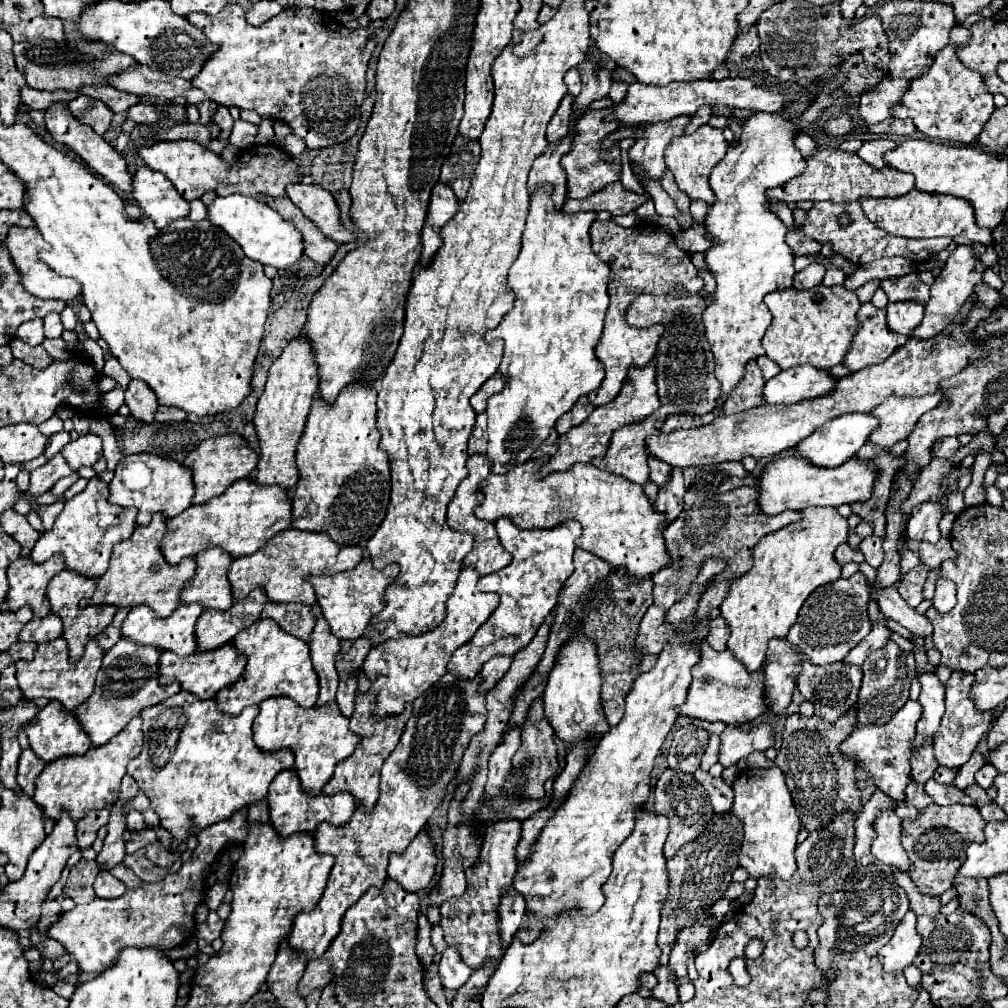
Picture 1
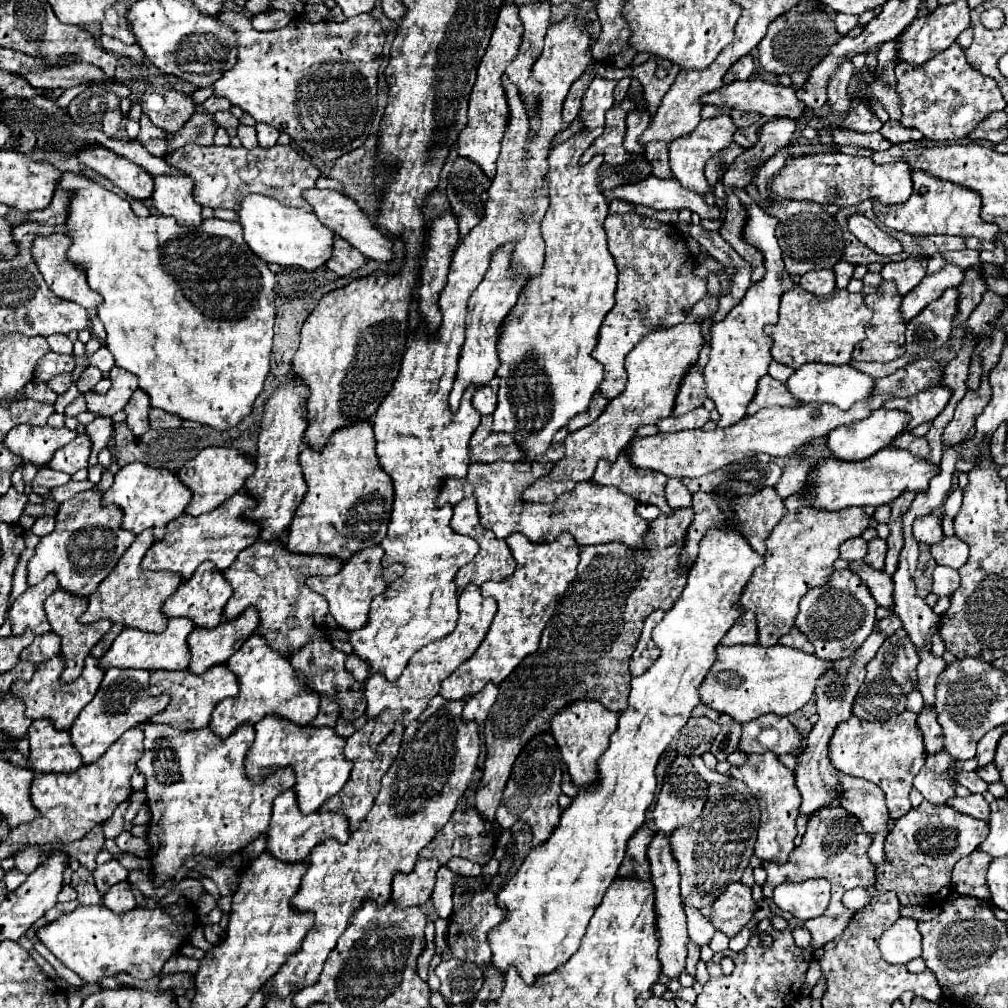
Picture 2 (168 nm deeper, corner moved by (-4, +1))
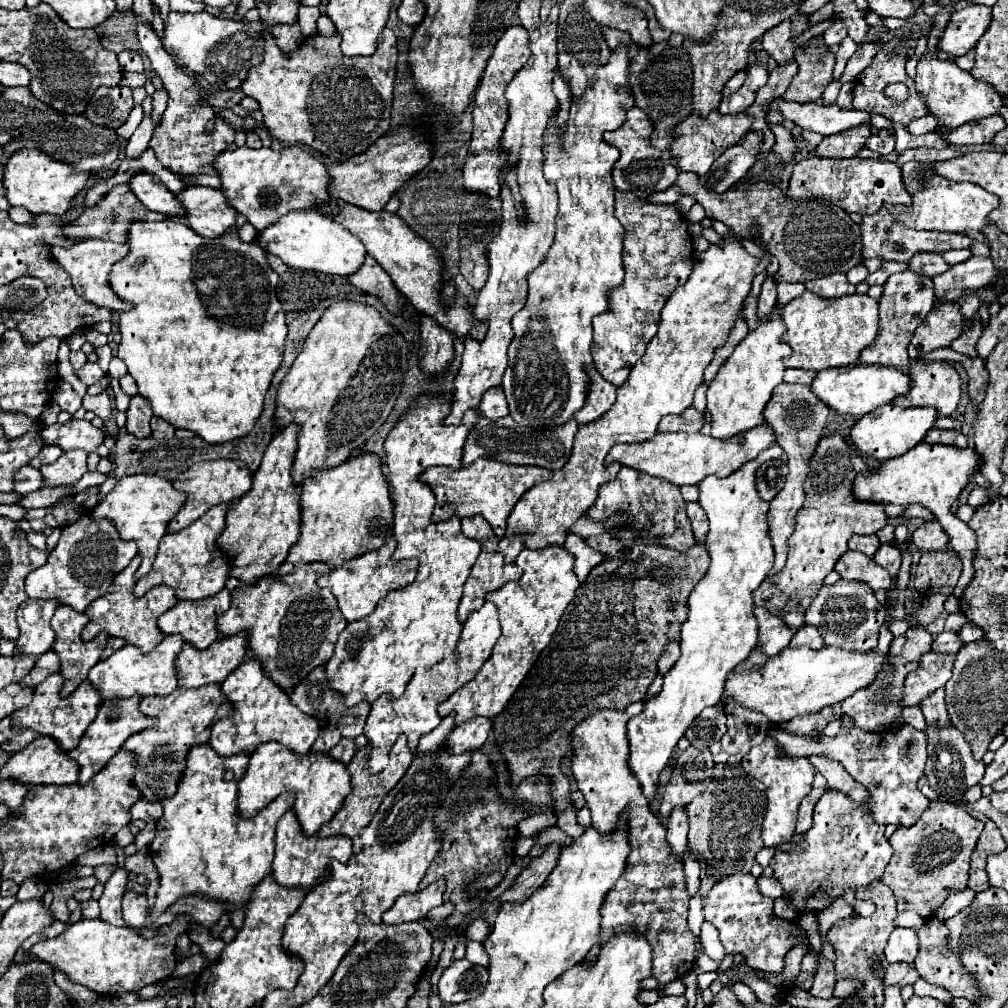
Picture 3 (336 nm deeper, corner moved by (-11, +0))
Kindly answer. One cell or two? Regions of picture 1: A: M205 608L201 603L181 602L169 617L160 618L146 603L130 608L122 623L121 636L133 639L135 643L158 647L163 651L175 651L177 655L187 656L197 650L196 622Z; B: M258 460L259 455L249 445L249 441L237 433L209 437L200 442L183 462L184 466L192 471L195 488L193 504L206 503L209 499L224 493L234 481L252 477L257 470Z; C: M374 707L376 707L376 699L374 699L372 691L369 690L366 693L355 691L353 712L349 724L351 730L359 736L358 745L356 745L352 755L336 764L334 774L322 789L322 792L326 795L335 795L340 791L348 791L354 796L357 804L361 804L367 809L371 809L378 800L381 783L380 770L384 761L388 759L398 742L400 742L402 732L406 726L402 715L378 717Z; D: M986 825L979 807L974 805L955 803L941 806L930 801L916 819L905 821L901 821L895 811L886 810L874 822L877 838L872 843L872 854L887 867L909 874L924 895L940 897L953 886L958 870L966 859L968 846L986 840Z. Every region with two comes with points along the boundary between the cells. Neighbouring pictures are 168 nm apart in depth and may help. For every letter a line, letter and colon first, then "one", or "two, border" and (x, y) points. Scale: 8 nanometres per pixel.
A: one
B: one
C: one
D: two, border (901, 821), (901, 844), (910, 861), (909, 873)

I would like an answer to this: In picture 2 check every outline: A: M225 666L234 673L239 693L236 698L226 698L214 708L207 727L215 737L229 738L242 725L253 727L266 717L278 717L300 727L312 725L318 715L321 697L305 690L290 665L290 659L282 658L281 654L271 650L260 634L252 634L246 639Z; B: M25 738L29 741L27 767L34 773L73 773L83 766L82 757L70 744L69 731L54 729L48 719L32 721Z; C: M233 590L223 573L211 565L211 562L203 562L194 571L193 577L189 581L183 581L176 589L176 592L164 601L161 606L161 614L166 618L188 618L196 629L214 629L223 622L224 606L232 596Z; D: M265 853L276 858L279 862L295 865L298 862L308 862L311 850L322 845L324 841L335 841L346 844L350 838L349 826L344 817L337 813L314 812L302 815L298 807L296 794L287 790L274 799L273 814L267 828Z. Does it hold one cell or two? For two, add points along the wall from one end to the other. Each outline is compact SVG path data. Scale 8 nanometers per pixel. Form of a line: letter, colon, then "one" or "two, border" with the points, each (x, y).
A: one
B: one
C: one
D: one

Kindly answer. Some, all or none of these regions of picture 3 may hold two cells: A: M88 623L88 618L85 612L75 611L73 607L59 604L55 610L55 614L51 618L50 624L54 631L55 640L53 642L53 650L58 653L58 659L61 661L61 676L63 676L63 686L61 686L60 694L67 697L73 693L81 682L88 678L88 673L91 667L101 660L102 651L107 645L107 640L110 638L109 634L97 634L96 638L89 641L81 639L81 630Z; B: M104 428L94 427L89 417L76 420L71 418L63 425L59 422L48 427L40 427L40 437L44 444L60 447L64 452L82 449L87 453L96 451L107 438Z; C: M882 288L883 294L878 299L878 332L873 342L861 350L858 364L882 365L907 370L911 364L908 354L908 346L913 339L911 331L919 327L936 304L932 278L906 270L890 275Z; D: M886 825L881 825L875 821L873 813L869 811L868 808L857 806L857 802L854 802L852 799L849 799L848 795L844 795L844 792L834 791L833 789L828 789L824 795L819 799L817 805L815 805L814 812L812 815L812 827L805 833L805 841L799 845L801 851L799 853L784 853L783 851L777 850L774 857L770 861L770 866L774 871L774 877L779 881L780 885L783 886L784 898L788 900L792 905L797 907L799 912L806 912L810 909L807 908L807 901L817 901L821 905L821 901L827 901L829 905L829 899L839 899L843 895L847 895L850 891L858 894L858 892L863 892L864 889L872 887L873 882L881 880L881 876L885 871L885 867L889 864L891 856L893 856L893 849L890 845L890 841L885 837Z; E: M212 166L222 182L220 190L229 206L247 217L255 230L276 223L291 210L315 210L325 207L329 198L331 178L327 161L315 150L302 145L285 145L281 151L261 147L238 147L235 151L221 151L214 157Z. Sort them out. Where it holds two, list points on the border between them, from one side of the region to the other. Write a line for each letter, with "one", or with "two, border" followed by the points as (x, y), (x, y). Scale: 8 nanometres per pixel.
A: one
B: one
C: one
D: one
E: one

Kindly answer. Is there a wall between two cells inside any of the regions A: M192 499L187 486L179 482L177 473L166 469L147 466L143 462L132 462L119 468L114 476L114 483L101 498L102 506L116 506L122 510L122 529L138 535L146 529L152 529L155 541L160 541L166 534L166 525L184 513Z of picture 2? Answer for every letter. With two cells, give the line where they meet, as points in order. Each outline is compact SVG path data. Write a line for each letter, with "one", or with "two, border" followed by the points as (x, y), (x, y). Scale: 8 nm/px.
A: one

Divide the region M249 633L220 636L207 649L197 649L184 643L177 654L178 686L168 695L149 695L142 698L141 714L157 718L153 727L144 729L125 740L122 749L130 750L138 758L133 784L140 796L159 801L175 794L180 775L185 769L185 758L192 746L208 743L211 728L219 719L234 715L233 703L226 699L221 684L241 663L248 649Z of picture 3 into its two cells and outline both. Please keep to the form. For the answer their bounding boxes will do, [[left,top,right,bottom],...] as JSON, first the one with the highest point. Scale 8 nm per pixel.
[[177,632,249,688],[122,683,234,801]]

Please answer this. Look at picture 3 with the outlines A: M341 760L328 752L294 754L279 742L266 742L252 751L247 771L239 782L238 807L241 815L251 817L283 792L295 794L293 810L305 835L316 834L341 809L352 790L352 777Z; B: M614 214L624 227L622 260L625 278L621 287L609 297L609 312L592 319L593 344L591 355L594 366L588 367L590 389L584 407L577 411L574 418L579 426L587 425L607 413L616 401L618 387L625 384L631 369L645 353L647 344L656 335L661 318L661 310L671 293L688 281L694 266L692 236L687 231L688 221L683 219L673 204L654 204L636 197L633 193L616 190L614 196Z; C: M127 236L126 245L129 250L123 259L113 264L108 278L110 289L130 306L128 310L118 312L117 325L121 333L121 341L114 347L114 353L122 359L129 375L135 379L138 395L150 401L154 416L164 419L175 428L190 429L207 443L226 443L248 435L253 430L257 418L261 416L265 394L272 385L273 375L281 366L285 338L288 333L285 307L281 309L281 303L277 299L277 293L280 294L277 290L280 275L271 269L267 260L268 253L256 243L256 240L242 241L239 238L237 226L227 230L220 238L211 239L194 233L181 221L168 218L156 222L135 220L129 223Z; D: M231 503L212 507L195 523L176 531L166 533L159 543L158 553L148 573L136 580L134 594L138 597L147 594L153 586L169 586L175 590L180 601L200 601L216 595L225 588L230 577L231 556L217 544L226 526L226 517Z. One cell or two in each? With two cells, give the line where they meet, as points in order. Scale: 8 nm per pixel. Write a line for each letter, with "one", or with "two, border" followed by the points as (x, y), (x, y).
A: one
B: two, border (594, 366), (604, 378), (617, 387)
C: one
D: one

